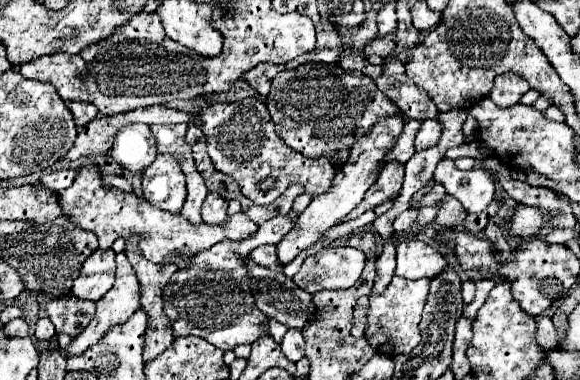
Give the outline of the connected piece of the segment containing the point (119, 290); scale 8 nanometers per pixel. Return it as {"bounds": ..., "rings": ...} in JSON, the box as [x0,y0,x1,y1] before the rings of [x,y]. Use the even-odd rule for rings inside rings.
{"bounds":[68,251,140,357],"rings":[[[122,251],[122,253],[116,255],[116,283],[114,283],[114,287],[96,303],[96,315],[94,315],[94,319],[92,319],[90,325],[72,341],[72,345],[68,347],[68,357],[80,355],[84,349],[92,347],[110,327],[114,327],[114,325],[118,325],[118,323],[124,323],[138,307],[140,307],[140,281],[138,281],[138,277],[136,277],[136,273],[134,273],[134,269],[132,269],[128,257],[126,257],[126,253]]]}

